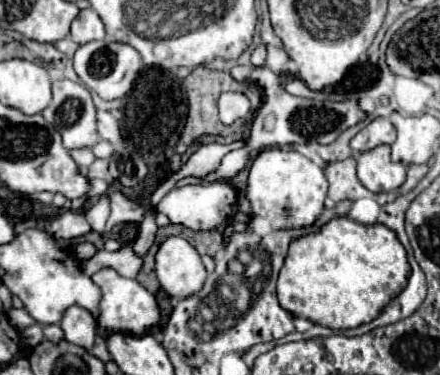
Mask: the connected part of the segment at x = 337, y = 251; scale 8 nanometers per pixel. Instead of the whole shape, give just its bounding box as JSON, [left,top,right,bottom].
[277,217,411,329]

